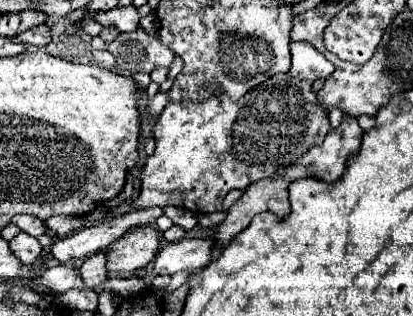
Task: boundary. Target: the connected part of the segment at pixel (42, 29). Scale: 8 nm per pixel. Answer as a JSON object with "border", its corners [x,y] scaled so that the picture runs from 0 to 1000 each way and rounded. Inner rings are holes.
{"border":[[[111,76],[102,82],[87,82],[87,89],[73,89],[63,101],[48,101],[39,114],[39,127],[48,127],[53,139],[82,139],[82,146],[107,146],[121,133],[121,95]]]}

